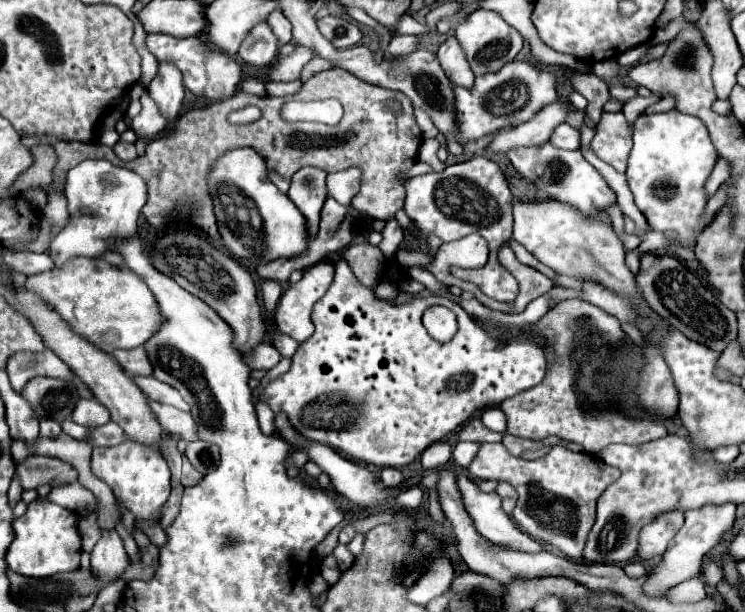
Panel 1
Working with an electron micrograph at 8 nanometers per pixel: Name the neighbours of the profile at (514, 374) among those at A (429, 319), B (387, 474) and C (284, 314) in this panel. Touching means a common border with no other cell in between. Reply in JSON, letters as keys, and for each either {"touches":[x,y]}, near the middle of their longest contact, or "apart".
{"A":{"touches":[428,331]},"B":{"touches":[389,466]},"C":{"touches":[314,305]}}

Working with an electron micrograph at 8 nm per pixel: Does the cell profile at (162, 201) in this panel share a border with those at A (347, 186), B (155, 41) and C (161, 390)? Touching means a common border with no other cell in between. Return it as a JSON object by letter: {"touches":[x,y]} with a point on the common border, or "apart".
{"A":{"touches":[349,168]},"B":{"touches":[217,100]},"C":"apart"}

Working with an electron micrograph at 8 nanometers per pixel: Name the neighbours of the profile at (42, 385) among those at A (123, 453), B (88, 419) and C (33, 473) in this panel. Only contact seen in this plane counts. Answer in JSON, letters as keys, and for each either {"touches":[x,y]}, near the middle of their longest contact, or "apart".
{"A":"apart","B":{"touches":[75,407]},"C":"apart"}

